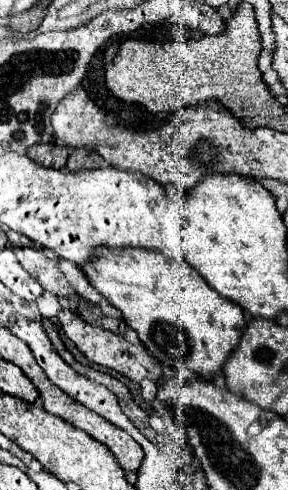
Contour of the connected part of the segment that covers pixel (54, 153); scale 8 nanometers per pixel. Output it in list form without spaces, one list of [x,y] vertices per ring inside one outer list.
[[[48,142],[48,144],[34,144],[28,148],[28,158],[32,158],[34,162],[42,164],[42,166],[50,166],[50,168],[64,168],[66,166],[66,146]]]

